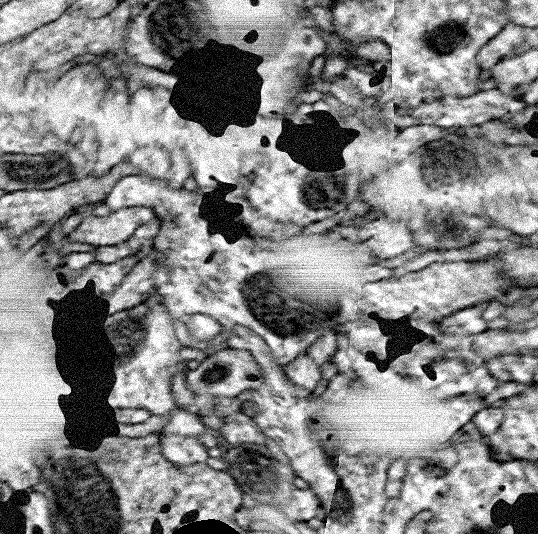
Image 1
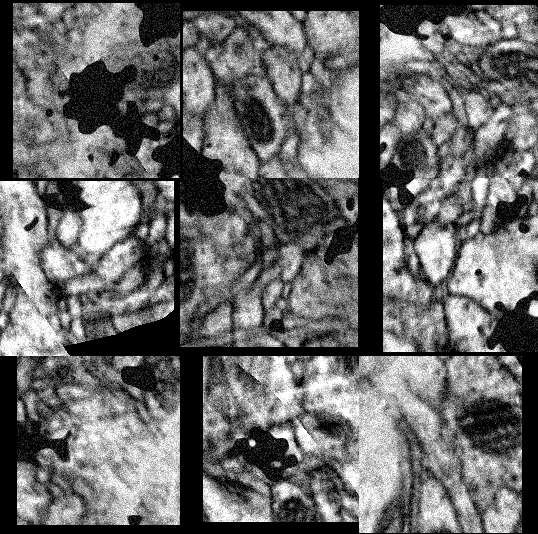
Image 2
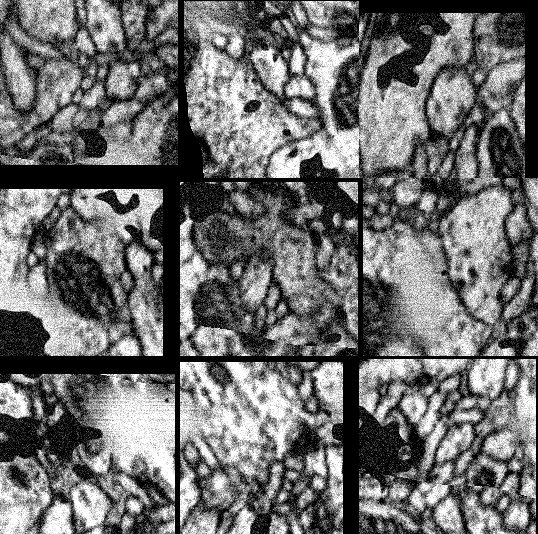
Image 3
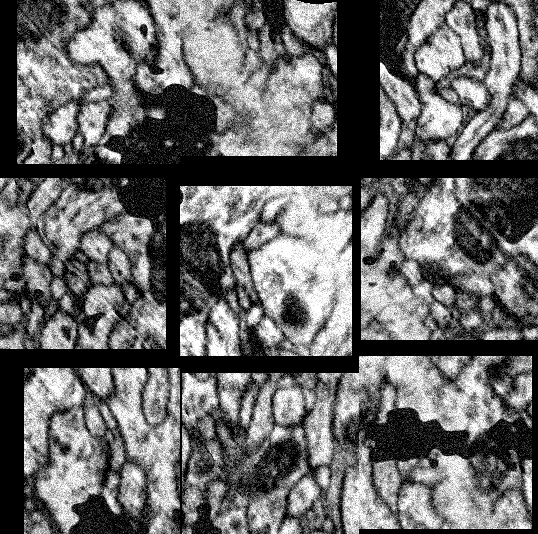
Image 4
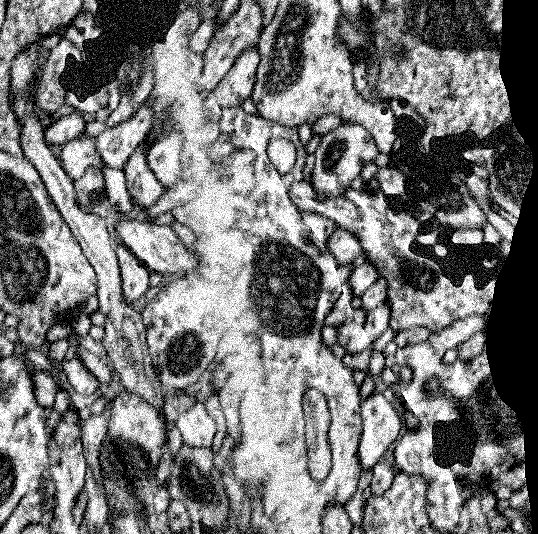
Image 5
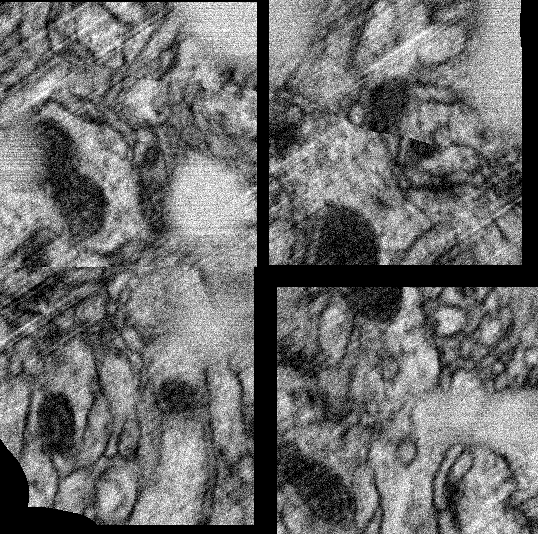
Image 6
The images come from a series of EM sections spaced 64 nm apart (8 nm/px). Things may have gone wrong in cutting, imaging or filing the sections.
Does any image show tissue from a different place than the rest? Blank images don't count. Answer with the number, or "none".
none

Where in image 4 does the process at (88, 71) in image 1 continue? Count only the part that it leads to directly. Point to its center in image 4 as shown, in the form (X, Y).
(460, 18)

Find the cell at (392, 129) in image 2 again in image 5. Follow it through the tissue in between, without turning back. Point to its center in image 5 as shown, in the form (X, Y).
(344, 312)

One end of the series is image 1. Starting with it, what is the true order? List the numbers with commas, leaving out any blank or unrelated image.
1, 5, 4, 6, 3, 2

